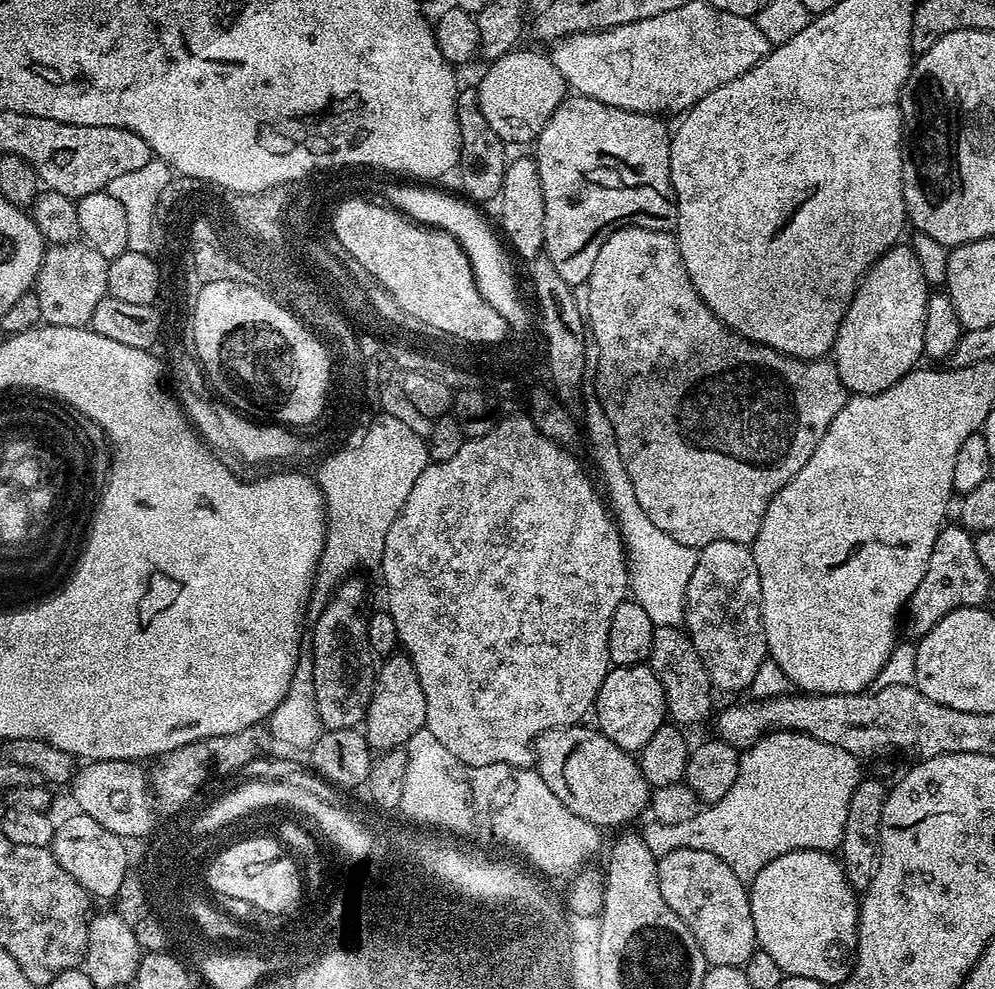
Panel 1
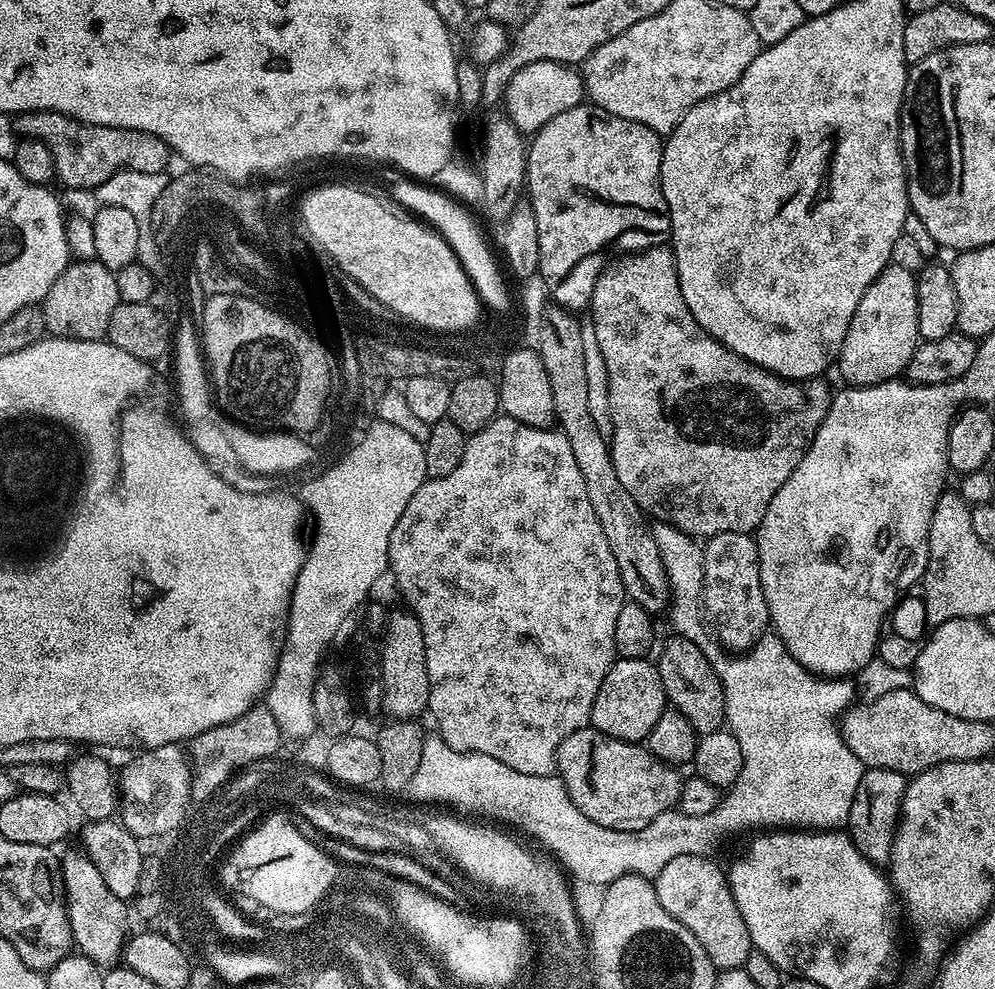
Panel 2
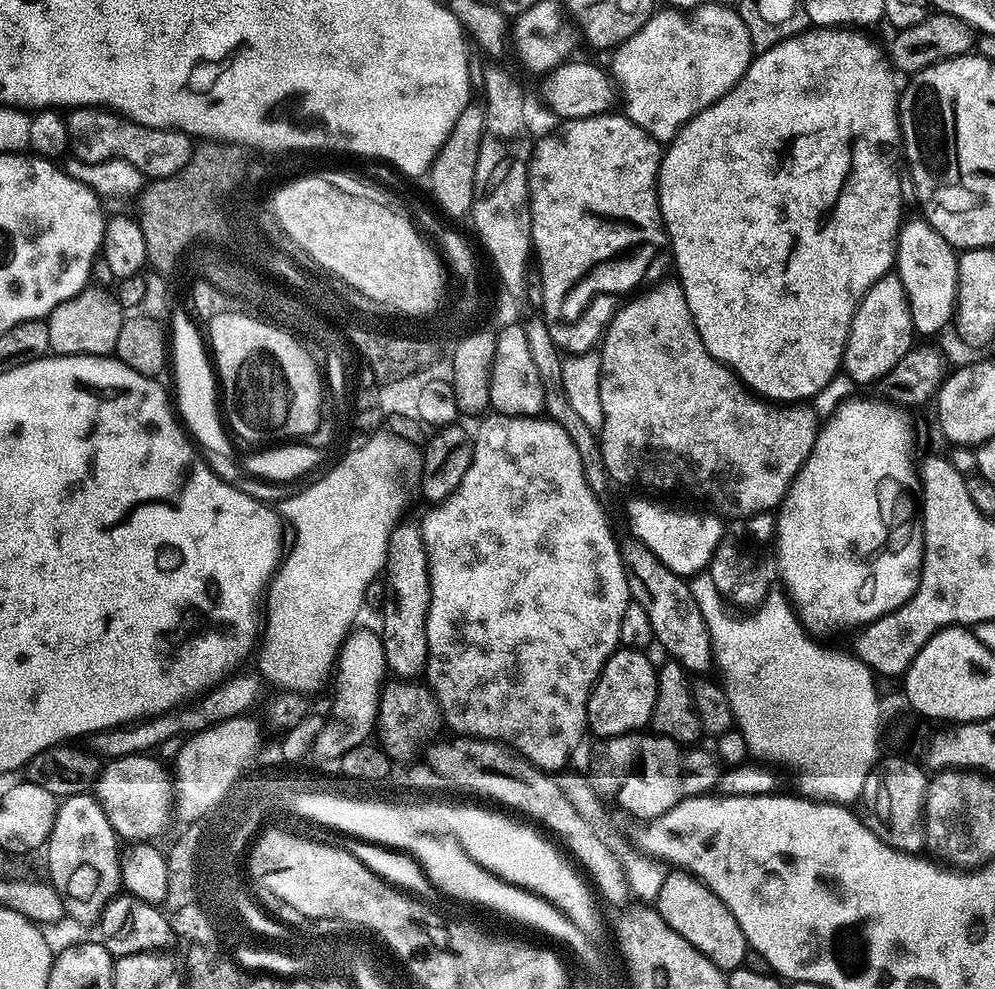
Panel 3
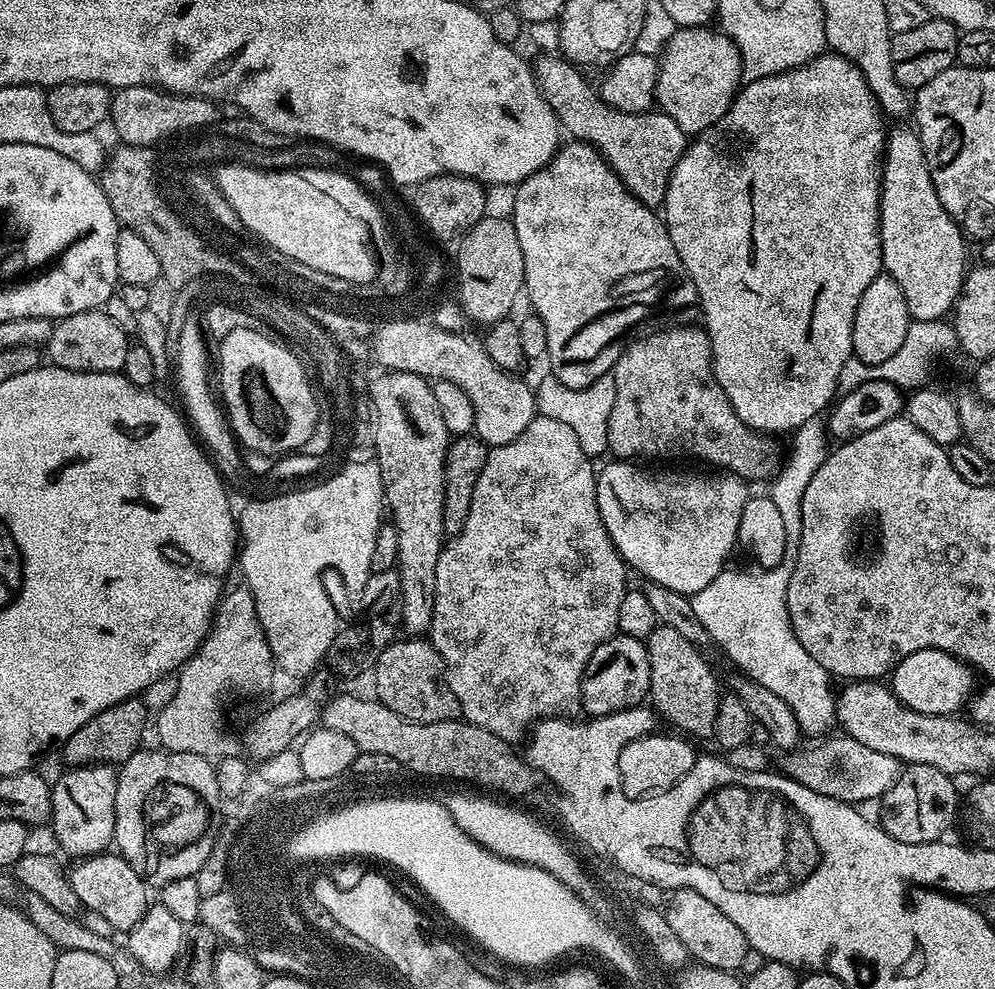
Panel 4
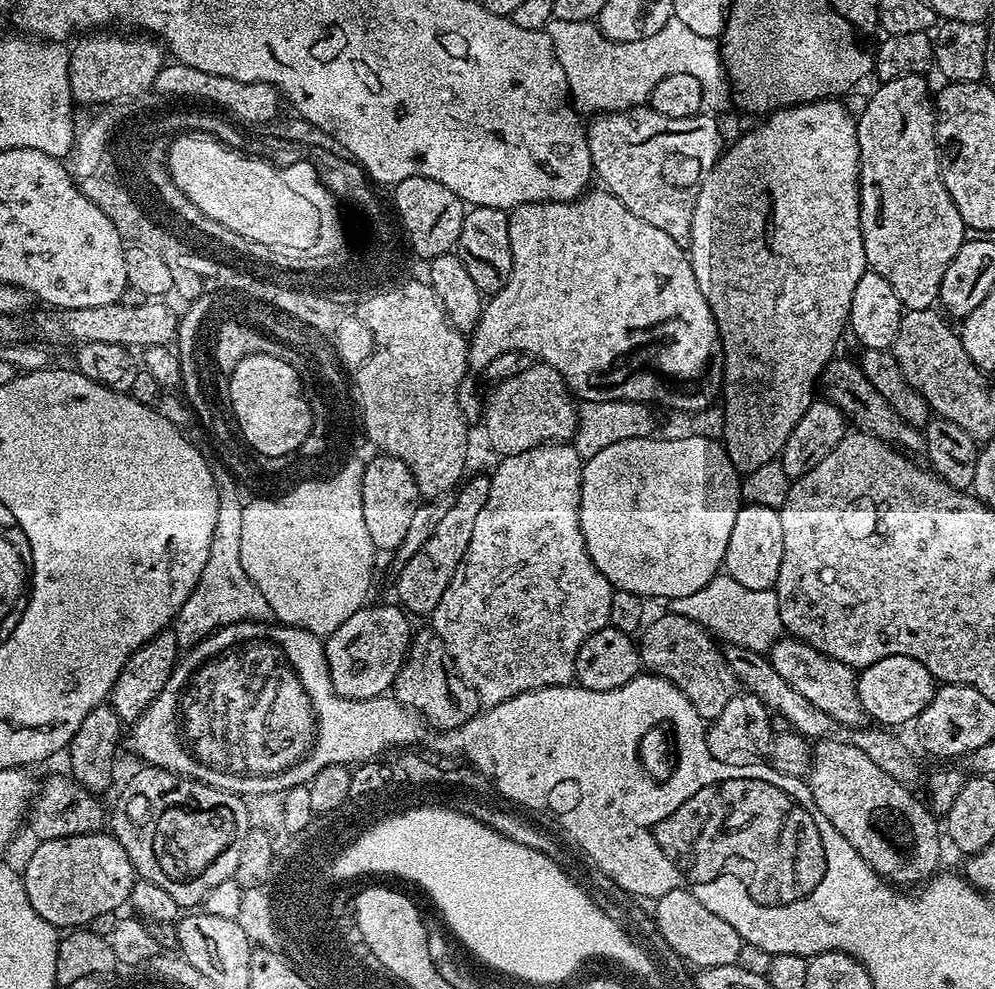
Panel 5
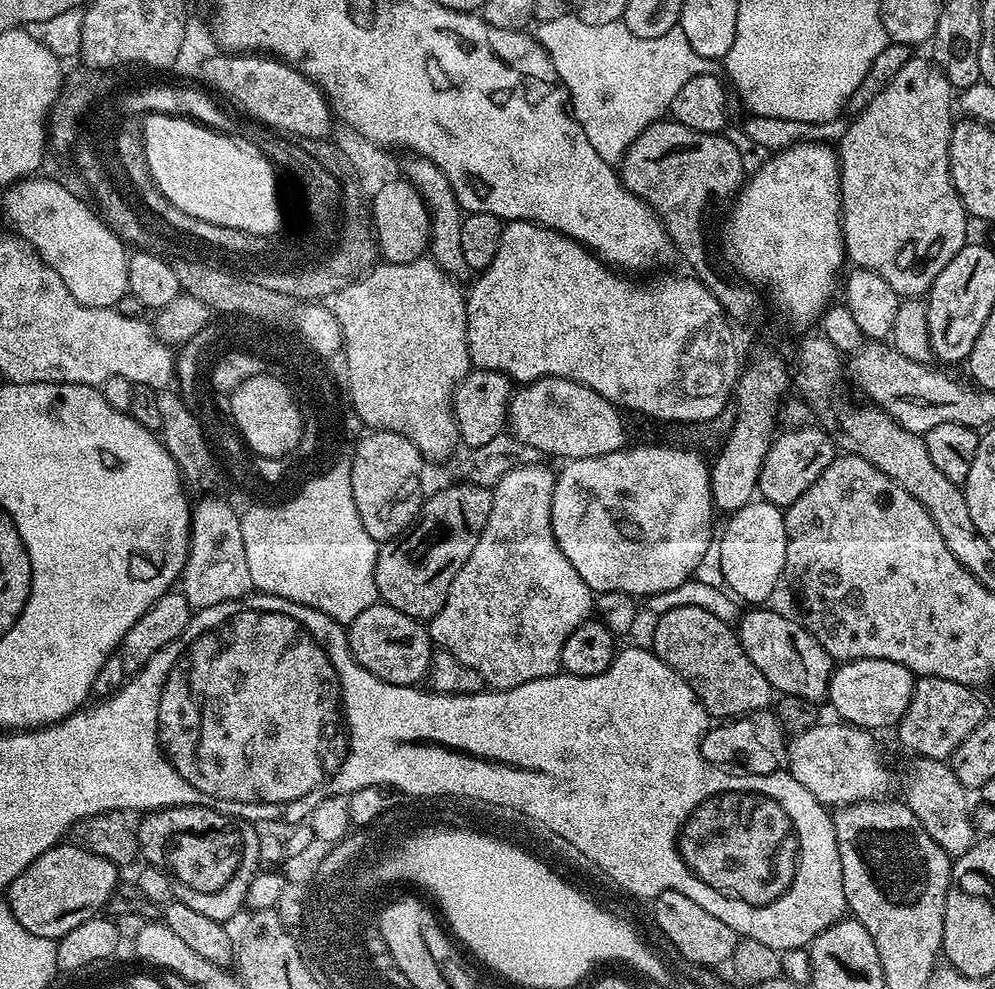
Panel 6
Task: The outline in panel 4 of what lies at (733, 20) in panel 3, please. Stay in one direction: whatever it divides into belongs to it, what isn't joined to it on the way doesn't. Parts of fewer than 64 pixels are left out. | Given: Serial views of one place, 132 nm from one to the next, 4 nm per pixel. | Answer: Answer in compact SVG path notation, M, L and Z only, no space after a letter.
M680 28L658 56L656 104L685 134L699 134L714 126L730 110L742 84L738 46L724 31L713 28Z

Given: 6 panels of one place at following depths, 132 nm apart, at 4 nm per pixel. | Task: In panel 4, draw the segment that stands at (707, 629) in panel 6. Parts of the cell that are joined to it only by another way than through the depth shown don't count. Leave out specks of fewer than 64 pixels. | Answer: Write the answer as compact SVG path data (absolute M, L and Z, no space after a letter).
M657 623L656 629L649 634L646 643L648 645L648 657L650 658L650 690L648 695L651 707L657 717L661 721L669 720L676 727L673 729L679 730L685 737L711 737L716 731L718 702L722 695L722 689L720 689L719 682L716 681L715 674L712 673L711 666L704 661L705 653L686 638L682 638L682 634L678 634L678 630L662 623Z

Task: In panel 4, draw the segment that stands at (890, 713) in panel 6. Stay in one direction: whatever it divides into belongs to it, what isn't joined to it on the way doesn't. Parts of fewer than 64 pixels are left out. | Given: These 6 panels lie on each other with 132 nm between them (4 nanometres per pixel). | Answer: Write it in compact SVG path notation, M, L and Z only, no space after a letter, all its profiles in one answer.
M927 648L910 654L892 669L890 687L902 703L922 714L951 716L959 713L959 708L961 711L971 701L977 687L975 679L973 669L963 660L937 648Z

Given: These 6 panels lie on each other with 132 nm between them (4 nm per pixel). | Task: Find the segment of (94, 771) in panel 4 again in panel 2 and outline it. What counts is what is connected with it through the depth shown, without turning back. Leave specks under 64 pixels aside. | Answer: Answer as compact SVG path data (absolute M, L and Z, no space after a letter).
M83 850L68 852L62 856L60 875L64 877L64 903L68 906L72 942L78 949L79 955L90 958L101 966L115 965L121 959L124 942L130 932L129 905L119 900L114 890L110 890L110 886L102 882L102 874L98 874L98 866L90 862L90 858Z

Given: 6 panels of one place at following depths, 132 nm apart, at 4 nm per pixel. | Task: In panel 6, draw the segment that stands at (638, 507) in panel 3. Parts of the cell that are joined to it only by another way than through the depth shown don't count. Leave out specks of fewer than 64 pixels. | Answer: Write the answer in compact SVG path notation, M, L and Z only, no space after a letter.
M648 444L645 448L632 447L622 447L614 454L570 460L563 465L564 469L559 469L552 499L552 529L562 554L566 554L566 558L570 558L570 566L574 566L574 570L578 570L578 574L582 574L582 580L586 582L586 586L592 588L593 593L625 592L637 598L647 598L659 592L674 590L674 586L682 586L686 581L693 579L697 575L696 567L708 556L708 547L711 544L711 548L713 547L712 478L706 460L704 464L703 458L696 452L687 452L684 448L663 448L660 444Z

